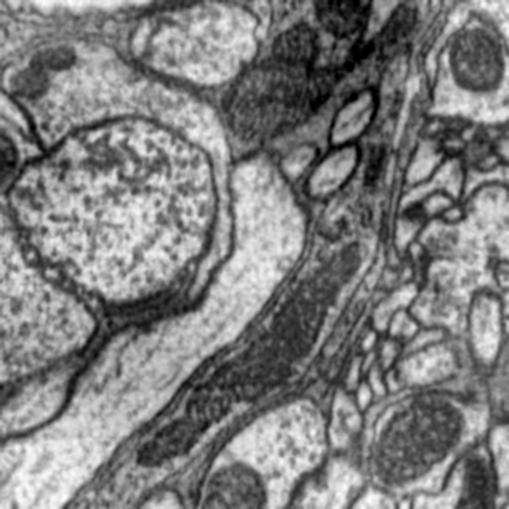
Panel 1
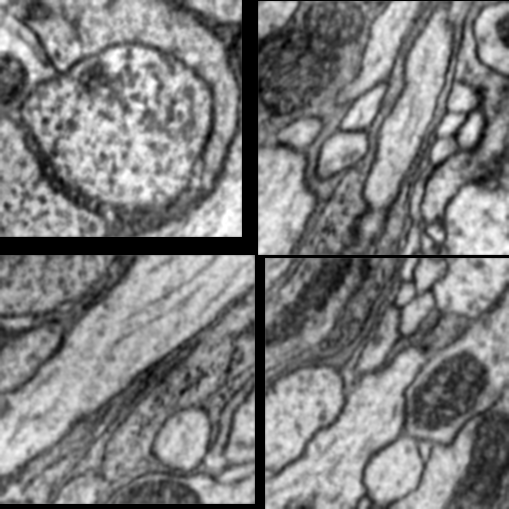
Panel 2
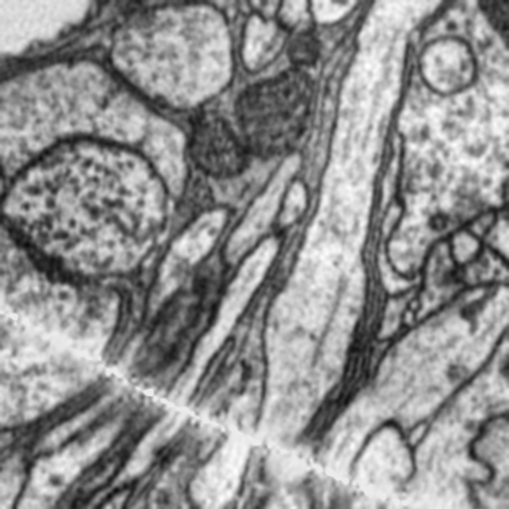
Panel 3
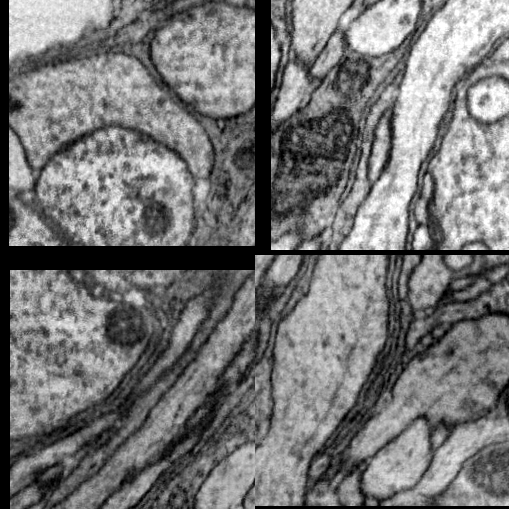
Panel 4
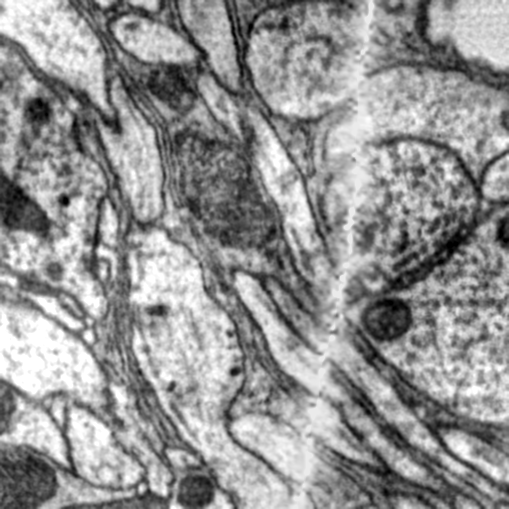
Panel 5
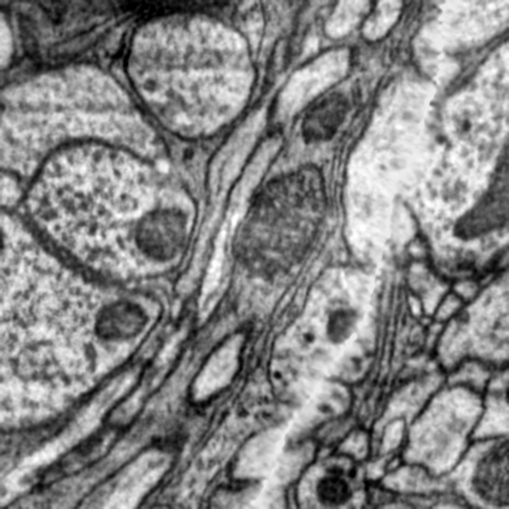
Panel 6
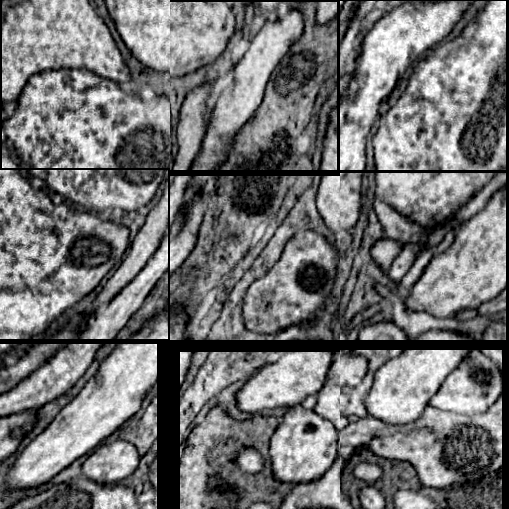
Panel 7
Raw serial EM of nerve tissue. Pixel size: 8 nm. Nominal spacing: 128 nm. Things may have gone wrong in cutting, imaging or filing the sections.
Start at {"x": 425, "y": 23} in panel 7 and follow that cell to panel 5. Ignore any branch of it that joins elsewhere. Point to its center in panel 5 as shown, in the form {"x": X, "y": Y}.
{"x": 129, "y": 142}

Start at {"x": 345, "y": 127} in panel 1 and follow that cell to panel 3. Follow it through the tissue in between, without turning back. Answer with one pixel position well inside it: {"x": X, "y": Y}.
{"x": 295, "y": 204}

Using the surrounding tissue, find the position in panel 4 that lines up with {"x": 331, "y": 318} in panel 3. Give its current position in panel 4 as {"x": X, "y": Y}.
{"x": 345, "y": 343}

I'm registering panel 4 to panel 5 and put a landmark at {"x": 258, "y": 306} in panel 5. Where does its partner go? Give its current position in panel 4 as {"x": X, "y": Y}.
{"x": 256, "y": 304}

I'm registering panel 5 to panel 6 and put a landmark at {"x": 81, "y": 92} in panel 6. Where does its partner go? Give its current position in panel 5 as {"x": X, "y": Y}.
{"x": 416, "y": 84}

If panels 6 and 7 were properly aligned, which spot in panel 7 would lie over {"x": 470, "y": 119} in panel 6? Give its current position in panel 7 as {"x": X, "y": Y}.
{"x": 437, "y": 87}

